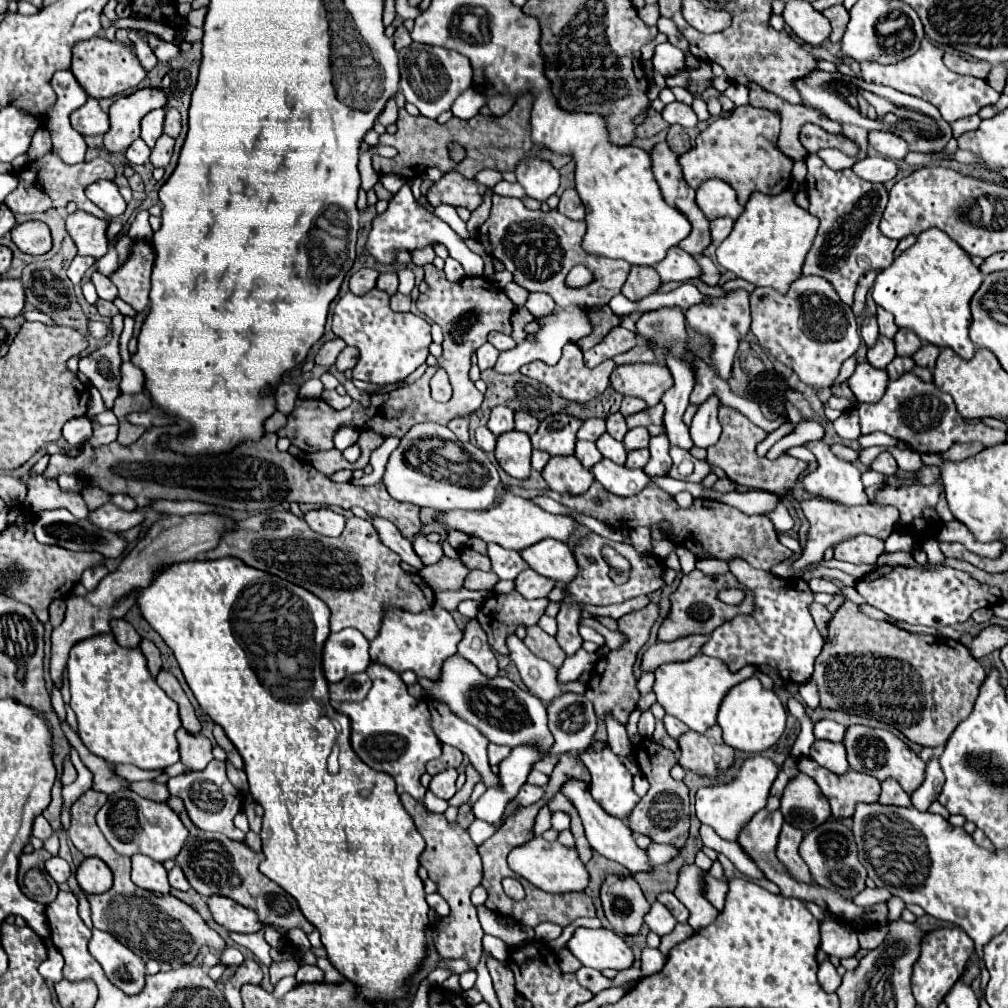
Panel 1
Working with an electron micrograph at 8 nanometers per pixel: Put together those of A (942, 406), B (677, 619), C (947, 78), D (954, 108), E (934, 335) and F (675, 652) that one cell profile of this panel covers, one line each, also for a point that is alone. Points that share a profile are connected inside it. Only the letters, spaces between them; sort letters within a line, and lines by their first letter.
A
B
C D
E
F

